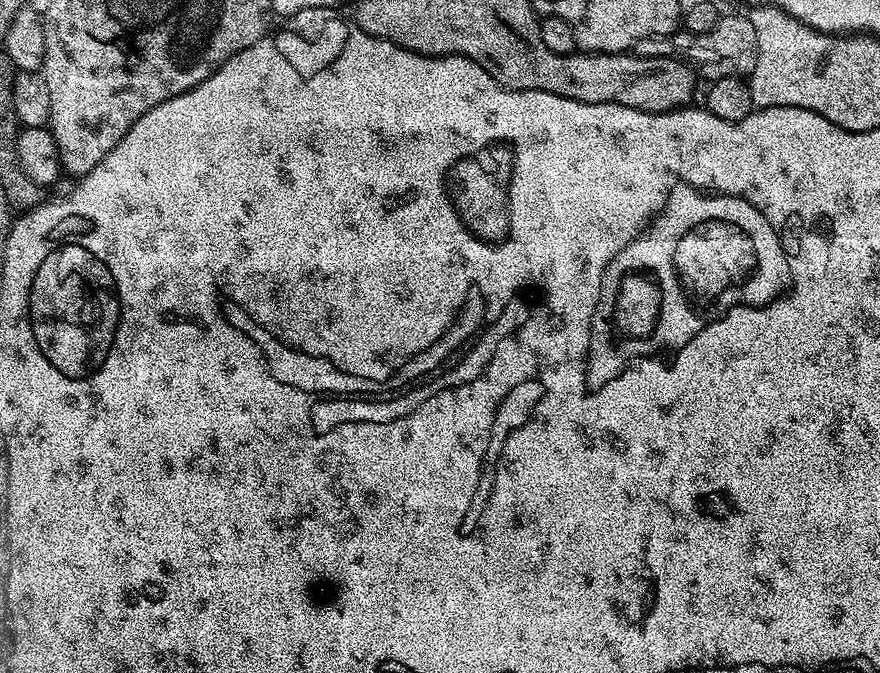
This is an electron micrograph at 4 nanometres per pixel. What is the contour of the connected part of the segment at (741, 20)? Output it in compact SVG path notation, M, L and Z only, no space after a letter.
M721 15L718 26L706 34L694 34L677 30L671 36L651 36L642 38L634 49L637 56L671 56L679 58L689 65L695 66L701 73L708 75L709 81L727 76L751 77L754 66L758 62L758 34L754 34L754 26L747 15Z

